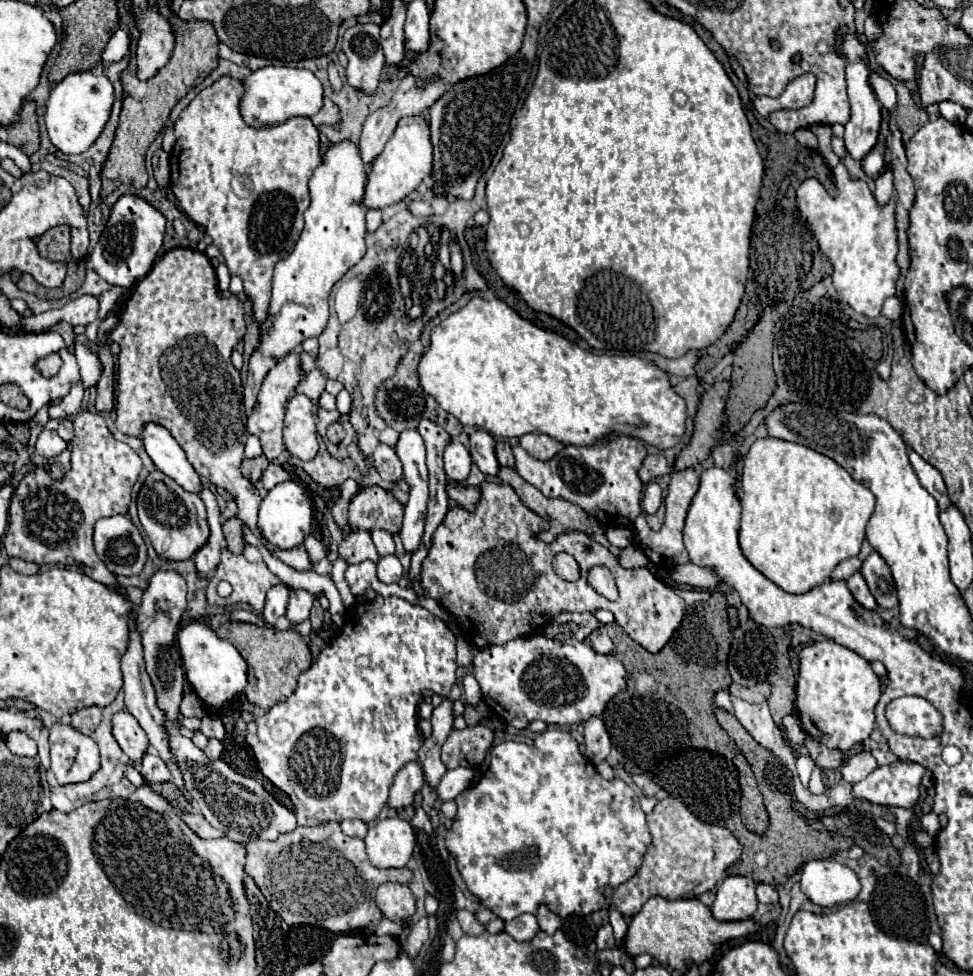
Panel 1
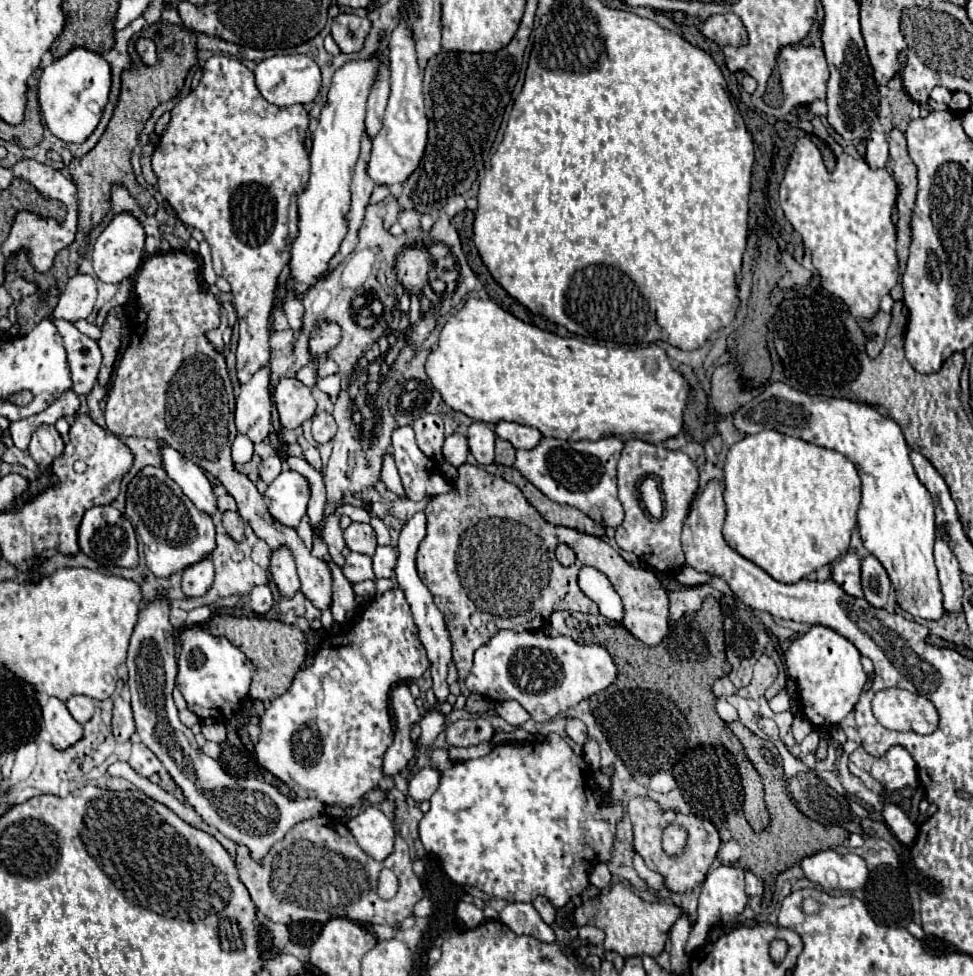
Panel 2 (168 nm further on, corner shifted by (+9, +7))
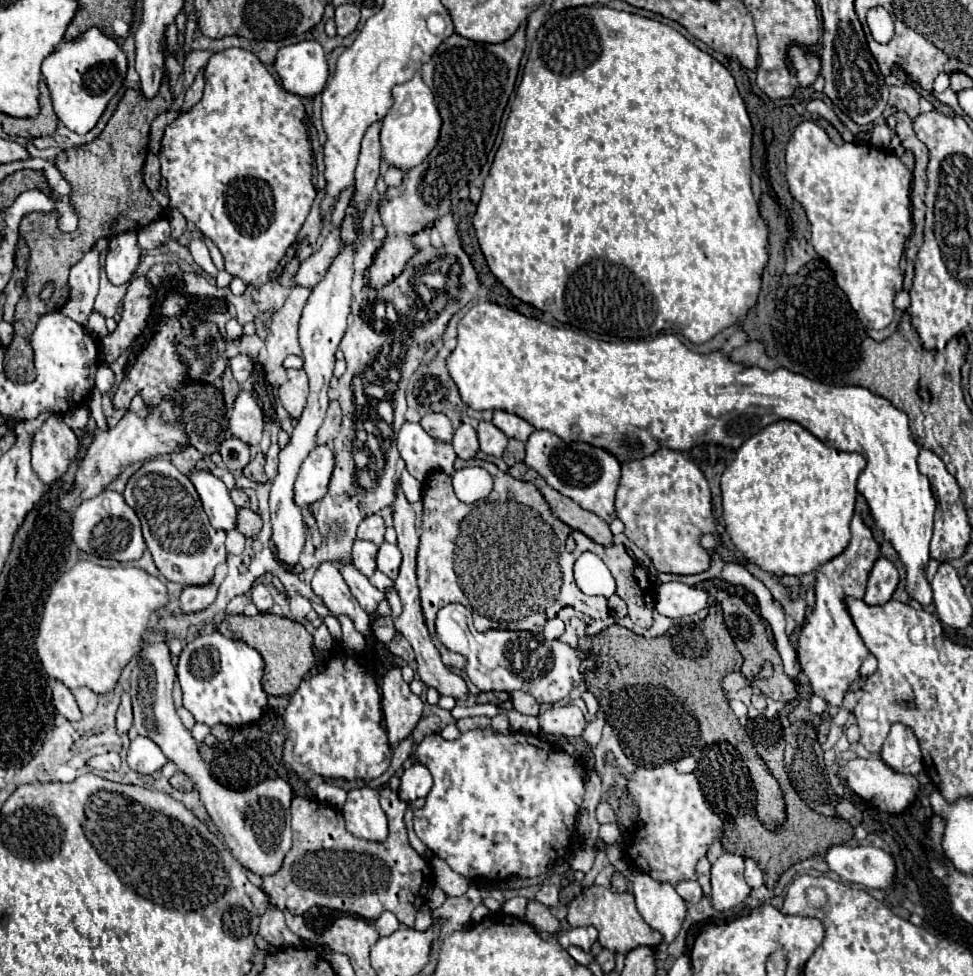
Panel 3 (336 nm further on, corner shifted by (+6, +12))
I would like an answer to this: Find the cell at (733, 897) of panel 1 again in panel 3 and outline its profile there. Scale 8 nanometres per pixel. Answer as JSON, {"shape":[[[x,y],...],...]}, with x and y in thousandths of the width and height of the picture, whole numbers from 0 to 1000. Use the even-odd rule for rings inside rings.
{"shape":[[[743,873],[731,889],[731,910],[733,910],[731,912],[731,924],[737,932],[749,932],[749,930],[762,926],[770,918],[770,912],[772,912],[768,908],[768,904],[764,902],[764,877]]]}

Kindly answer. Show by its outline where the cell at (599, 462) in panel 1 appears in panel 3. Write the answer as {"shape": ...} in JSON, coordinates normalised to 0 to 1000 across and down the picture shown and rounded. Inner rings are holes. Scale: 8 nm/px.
{"shape":[[[550,441],[540,453],[540,461],[542,461],[540,475],[552,482],[554,488],[558,488],[564,498],[575,502],[579,508],[591,512],[597,520],[618,529],[624,537],[628,537],[634,531],[630,512],[632,512],[632,502],[636,498],[638,477],[628,465],[599,453],[583,455],[575,447],[562,441]]]}

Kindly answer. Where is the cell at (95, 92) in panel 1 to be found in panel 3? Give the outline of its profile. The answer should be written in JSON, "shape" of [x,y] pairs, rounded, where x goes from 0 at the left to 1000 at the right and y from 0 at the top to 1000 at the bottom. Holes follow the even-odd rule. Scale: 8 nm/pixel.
{"shape":[[[91,29],[71,43],[65,41],[59,51],[50,59],[46,59],[42,74],[50,88],[59,121],[71,133],[89,137],[98,131],[112,102],[126,88],[131,76],[131,55],[118,39],[106,35],[102,29]]]}

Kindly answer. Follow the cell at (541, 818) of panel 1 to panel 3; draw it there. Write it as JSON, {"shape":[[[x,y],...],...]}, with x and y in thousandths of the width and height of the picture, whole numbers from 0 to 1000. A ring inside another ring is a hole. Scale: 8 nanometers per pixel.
{"shape":[[[505,744],[498,748],[482,748],[476,750],[470,758],[457,758],[453,752],[443,752],[437,754],[424,768],[424,779],[439,785],[443,795],[445,795],[445,805],[437,818],[437,826],[431,830],[424,830],[424,840],[427,840],[427,855],[431,857],[431,861],[451,879],[455,879],[468,893],[472,893],[474,898],[480,900],[488,900],[488,898],[496,898],[503,902],[513,902],[513,900],[523,900],[523,898],[535,898],[535,900],[548,900],[554,898],[562,891],[562,887],[577,877],[583,877],[585,869],[589,871],[589,861],[591,861],[591,838],[595,834],[595,826],[599,822],[599,811],[601,811],[601,789],[599,785],[585,775],[579,768],[572,768],[564,762],[558,762],[552,754],[548,752],[535,752],[531,754],[531,750],[525,752],[513,752],[509,750]]]}

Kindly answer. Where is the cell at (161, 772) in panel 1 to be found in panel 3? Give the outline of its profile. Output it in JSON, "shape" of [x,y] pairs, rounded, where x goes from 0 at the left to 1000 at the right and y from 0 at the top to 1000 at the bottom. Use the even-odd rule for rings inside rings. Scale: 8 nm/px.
{"shape":[[[141,754],[131,768],[131,783],[143,793],[157,793],[172,783],[172,777],[157,758]]]}

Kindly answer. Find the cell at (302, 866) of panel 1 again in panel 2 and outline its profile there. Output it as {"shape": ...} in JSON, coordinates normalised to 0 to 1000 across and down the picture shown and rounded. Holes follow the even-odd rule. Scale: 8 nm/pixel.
{"shape":[[[327,835],[302,845],[290,862],[280,866],[271,882],[263,882],[251,866],[245,866],[243,890],[263,929],[275,942],[294,948],[310,942],[335,946],[343,940],[407,948],[423,938],[425,927],[436,919],[432,901],[423,892],[417,862],[407,858],[405,874],[388,884],[366,866],[358,847],[341,835]],[[395,888],[403,890],[411,903],[409,915],[401,923],[386,917],[386,901]]]}

